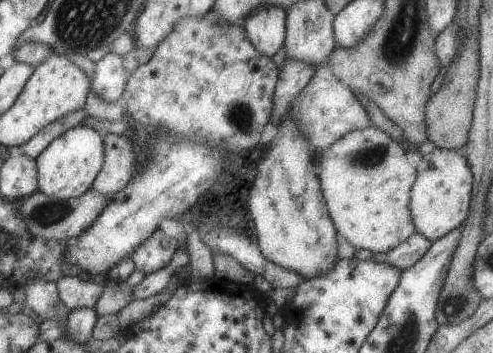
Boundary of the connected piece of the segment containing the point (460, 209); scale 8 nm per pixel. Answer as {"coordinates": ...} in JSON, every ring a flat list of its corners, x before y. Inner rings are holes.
{"coordinates":[[434,148,430,153,421,155,417,165,415,181,410,189,409,211,412,217,414,231,420,233,429,241,435,241,463,223,470,206,472,173,462,151]]}

